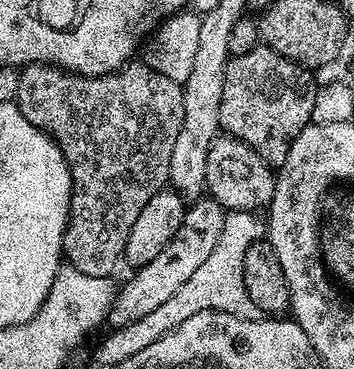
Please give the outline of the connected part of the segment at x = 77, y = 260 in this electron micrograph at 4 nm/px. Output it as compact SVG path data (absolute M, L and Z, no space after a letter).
M43 63L25 65L18 73L16 106L34 127L43 129L56 142L72 176L63 256L67 264L83 275L112 277L116 273L116 264L121 264L134 219L138 219L142 207L169 184L170 159L184 123L184 90L181 82L162 75L147 63L136 64L129 63L101 77L83 77Z

